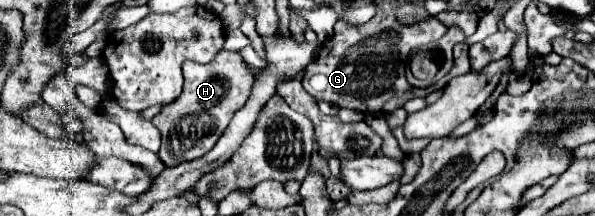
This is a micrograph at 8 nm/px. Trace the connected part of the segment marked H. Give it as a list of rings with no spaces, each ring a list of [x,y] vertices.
[[[222,50],[210,64],[196,64],[192,60],[184,62],[182,74],[182,96],[174,104],[164,106],[160,114],[152,118],[152,124],[156,124],[156,128],[162,132],[158,158],[164,162],[164,166],[176,166],[184,160],[204,156],[204,152],[208,152],[224,134],[234,112],[238,112],[246,104],[252,84],[256,80],[256,74],[248,68],[242,56],[228,50]]]

